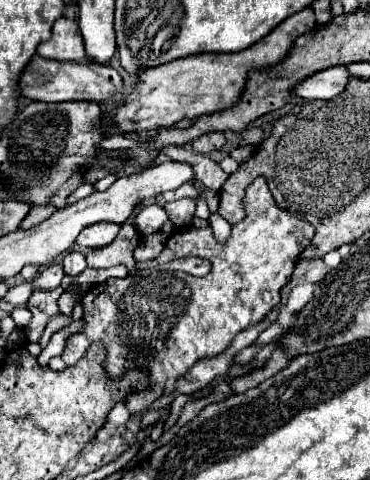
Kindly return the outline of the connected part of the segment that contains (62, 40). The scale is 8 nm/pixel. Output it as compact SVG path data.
M59 17L53 25L53 35L49 41L37 47L37 55L55 61L81 61L85 59L83 37L79 25L67 17Z

